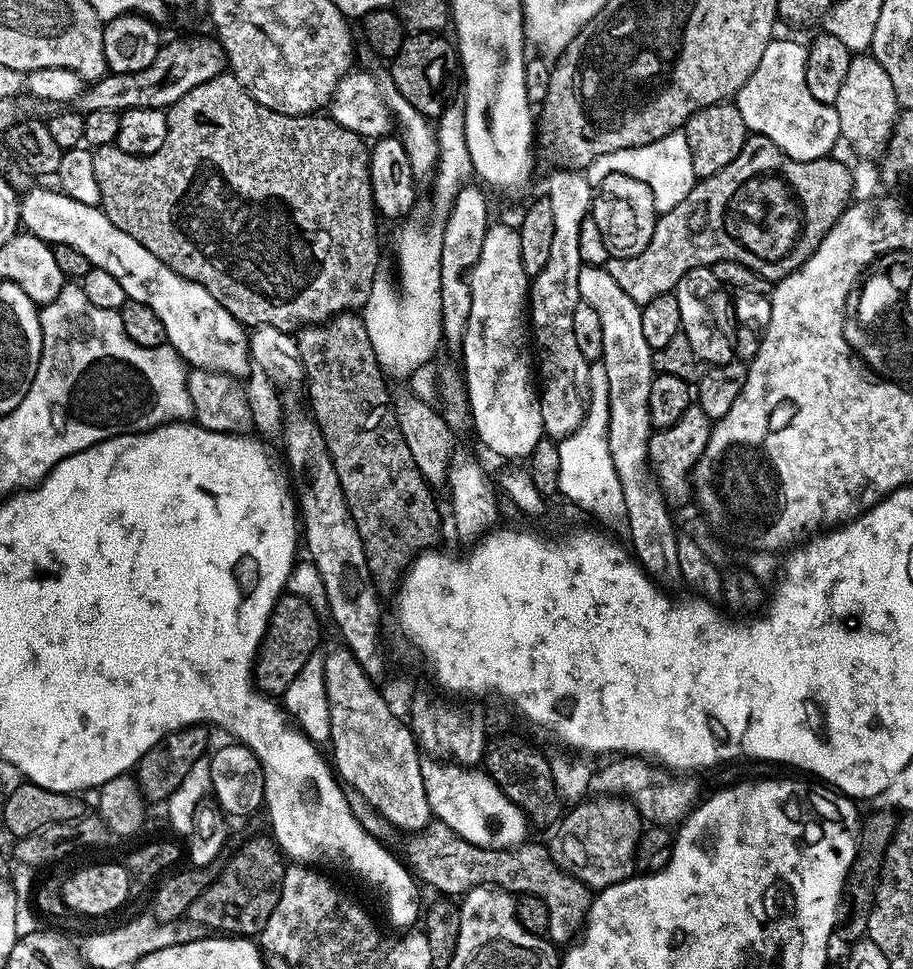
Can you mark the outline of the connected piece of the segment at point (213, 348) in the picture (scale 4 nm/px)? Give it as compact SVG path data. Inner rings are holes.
M32 186L23 193L20 200L20 223L39 240L45 240L53 246L65 244L66 247L81 252L89 260L87 263L91 267L104 268L110 274L114 274L128 300L142 302L150 306L154 314L158 314L167 343L176 349L181 360L209 372L227 372L229 376L237 378L249 375L249 337L246 335L245 325L233 318L197 280L187 280L184 276L179 276L173 268L163 264L153 252L146 250L142 242L126 234L126 230L118 230L118 226L114 226L114 222L110 222L110 218L104 213L103 207L86 206L59 190L51 192L48 188Z

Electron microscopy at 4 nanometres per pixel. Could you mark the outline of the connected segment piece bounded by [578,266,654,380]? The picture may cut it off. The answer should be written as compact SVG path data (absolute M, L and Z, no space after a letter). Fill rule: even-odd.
M584 266L578 274L578 290L580 300L588 303L598 314L599 321L604 320L601 326L604 339L604 354L602 359L602 372L606 376L612 372L612 380L652 380L654 369L652 354L654 349L646 342L642 335L641 305L635 304L634 298L618 286L616 279L608 273L604 266Z

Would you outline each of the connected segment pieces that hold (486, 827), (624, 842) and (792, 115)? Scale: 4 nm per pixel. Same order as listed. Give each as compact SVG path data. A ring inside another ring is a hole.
M425 759L421 763L421 768L423 770L423 785L426 787L427 802L430 803L433 817L437 821L450 826L464 841L483 848L515 848L525 843L524 830L526 826L528 827L528 822L524 812L506 798L504 792L501 791L487 771L480 768L469 768L454 762L432 760Z
M588 798L583 802L577 803L573 807L576 809L573 812L571 809L559 821L558 827L555 829L555 831L557 830L556 841L550 844L550 851L556 857L556 863L565 872L581 880L589 890L599 890L627 880L629 876L636 872L636 848L640 845L642 817L639 807L627 798L592 799Z
M773 38L766 46L762 62L758 62L754 74L750 74L750 78L736 93L734 103L738 114L742 114L742 122L746 122L749 133L756 135L757 132L760 135L757 137L776 145L780 151L795 160L823 160L831 153L828 151L835 146L836 139L841 139L842 133L835 107L818 102L818 98L814 98L806 86L807 61L808 50L803 43L800 45L796 40Z

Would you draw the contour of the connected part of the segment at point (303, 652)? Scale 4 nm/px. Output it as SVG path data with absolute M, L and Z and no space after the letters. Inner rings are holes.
M281 595L276 603L268 634L258 653L258 684L269 694L283 694L320 644L320 620L311 602L304 596L288 595Z

